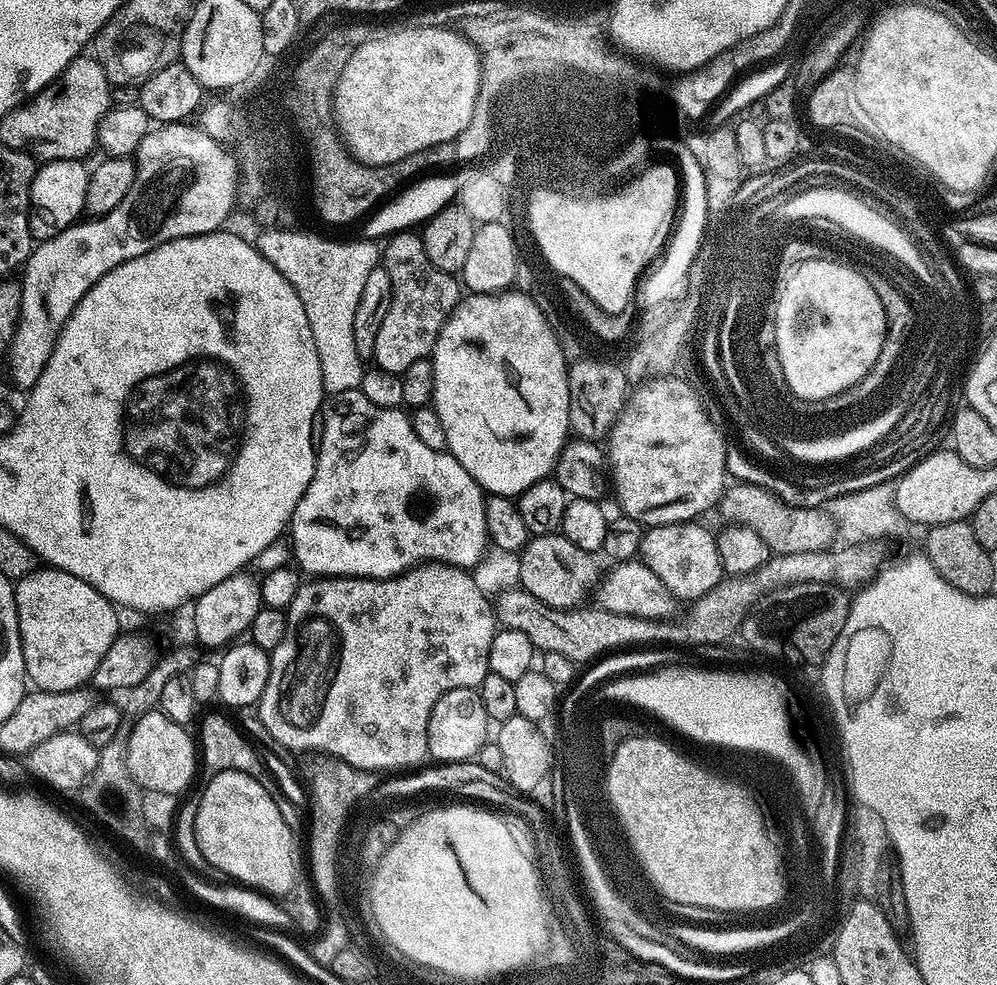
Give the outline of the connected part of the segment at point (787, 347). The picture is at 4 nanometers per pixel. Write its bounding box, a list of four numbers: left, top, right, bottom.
[776,261,887,400]

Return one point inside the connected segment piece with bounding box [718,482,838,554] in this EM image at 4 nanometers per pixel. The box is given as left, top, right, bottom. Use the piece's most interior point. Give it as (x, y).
(760, 510)

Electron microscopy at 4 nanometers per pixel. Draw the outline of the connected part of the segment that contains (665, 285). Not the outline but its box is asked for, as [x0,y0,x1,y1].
[636,143,708,309]

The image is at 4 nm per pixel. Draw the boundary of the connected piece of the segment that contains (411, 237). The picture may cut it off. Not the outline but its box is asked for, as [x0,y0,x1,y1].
[372,230,462,374]

